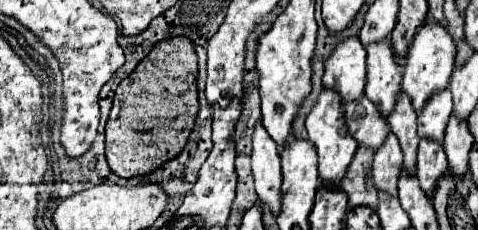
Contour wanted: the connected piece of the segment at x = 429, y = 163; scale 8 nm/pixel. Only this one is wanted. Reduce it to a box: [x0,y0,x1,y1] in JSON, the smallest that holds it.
[417,140,447,198]

